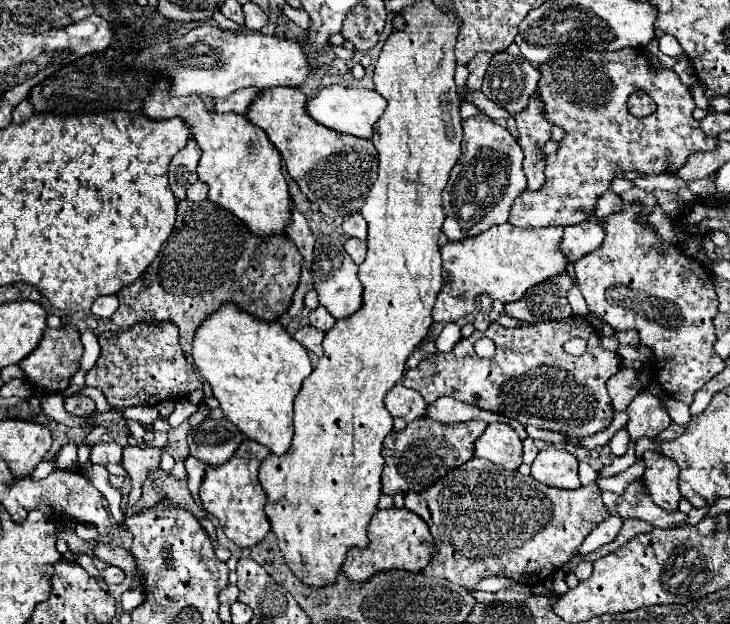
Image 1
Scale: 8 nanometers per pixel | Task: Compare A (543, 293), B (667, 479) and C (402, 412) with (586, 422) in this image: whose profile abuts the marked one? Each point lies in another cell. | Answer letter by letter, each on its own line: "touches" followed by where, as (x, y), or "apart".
A: touches (550, 320)
B: apart
C: touches (416, 390)

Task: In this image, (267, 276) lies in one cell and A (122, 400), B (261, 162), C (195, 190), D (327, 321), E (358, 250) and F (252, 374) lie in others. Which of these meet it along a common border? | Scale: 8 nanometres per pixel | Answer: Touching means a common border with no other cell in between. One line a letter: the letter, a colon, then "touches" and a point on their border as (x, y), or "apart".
A: touches (161, 324)
B: touches (243, 222)
C: touches (196, 201)
D: apart
E: apart
F: touches (217, 308)

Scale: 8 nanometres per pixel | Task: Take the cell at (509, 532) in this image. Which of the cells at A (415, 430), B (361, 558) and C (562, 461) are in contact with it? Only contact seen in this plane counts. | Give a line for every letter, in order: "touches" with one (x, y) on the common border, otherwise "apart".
A: touches (440, 477)
B: touches (429, 531)
C: touches (552, 485)

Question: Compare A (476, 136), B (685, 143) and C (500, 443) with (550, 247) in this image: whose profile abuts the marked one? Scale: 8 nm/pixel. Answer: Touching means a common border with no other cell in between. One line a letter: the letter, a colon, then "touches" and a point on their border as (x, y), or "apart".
A: touches (478, 233)
B: touches (533, 227)
C: apart

